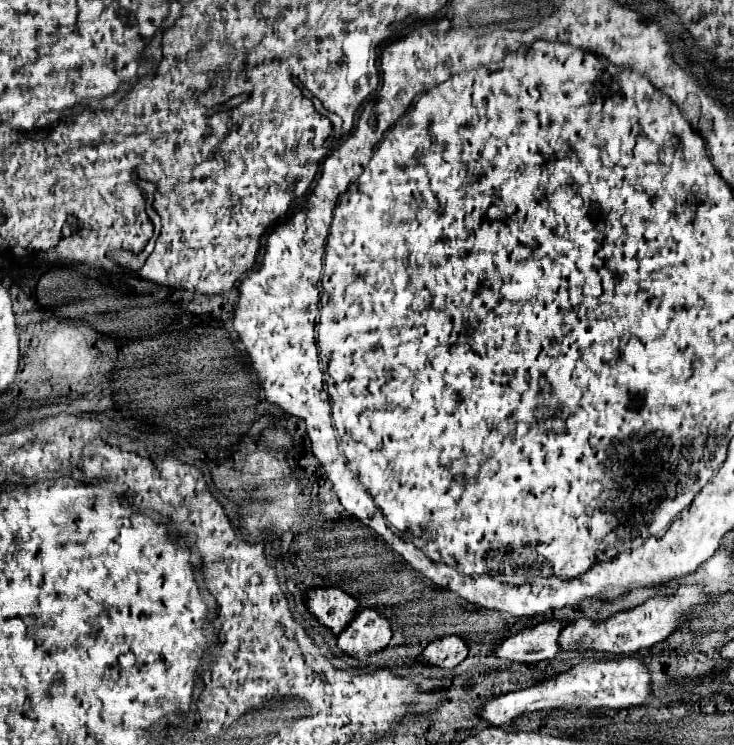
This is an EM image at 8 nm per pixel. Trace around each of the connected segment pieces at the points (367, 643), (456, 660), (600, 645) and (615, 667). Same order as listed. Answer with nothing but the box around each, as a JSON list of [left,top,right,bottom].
[[336,609,390,659],[416,635,468,669],[558,585,708,655],[476,657,650,727]]

